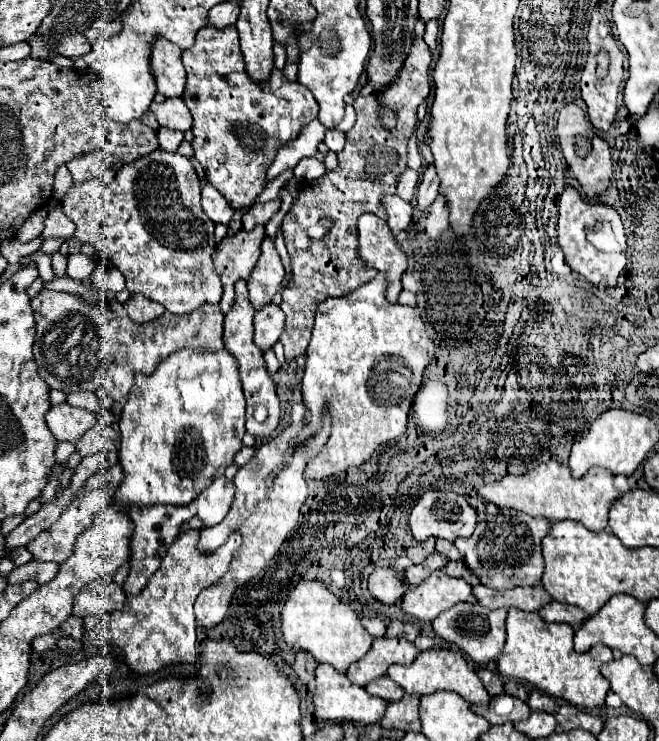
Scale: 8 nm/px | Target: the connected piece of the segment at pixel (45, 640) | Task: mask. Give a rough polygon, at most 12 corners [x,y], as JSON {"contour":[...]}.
{"contour":[[58,629],[32,641],[32,651],[42,653],[58,643],[64,633]]}

